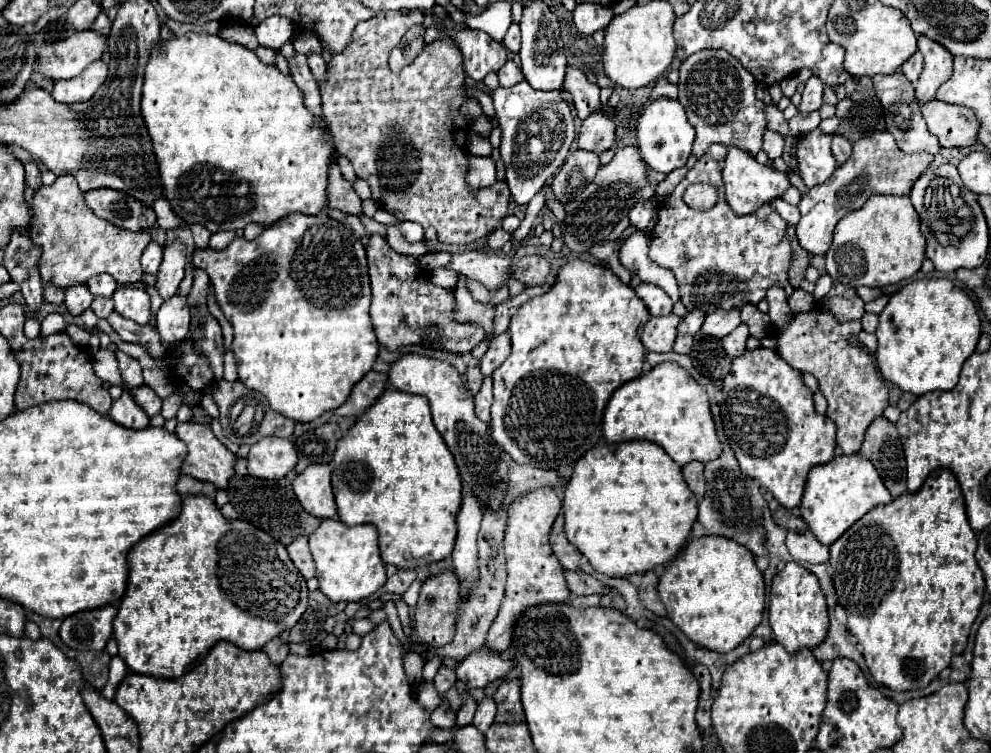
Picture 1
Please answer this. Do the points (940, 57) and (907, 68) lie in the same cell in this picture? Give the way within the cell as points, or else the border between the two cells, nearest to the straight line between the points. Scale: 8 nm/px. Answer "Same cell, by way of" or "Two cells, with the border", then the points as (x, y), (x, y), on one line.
Two cells, with the border (915, 83), (918, 81), (918, 78), (920, 78), (920, 74), (922, 73), (924, 65), (922, 53), (918, 51)

